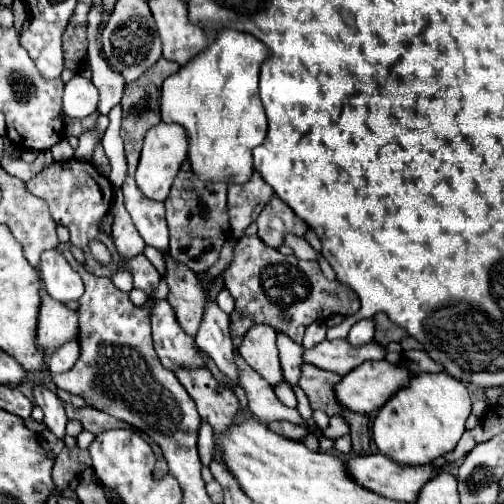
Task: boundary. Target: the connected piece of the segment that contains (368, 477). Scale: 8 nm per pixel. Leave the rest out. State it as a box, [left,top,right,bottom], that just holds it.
[346,453,434,503]

